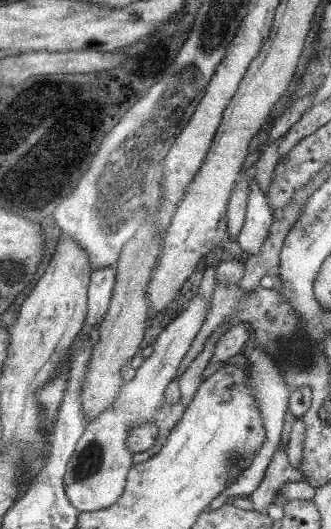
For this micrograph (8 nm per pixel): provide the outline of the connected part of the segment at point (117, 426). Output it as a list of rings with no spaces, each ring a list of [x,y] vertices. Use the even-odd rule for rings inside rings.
[[[197,296],[193,297],[189,302],[189,306],[180,312],[158,334],[158,337],[151,346],[151,354],[135,369],[134,377],[130,381],[122,383],[122,388],[118,391],[118,396],[116,396],[113,404],[105,412],[102,412],[97,419],[90,421],[77,440],[72,456],[66,464],[63,483],[68,503],[78,512],[94,512],[102,510],[102,508],[108,508],[120,498],[122,491],[125,490],[125,478],[132,466],[132,453],[125,445],[126,436],[128,436],[128,432],[132,426],[138,426],[138,424],[144,424],[144,422],[152,422],[154,416],[157,415],[157,411],[161,407],[162,402],[164,402],[162,394],[164,394],[166,384],[173,380],[176,368],[178,368],[188,348],[193,345],[197,333],[201,331],[204,320],[206,320],[206,314],[209,314],[209,310],[206,309],[207,306],[202,300]]]

